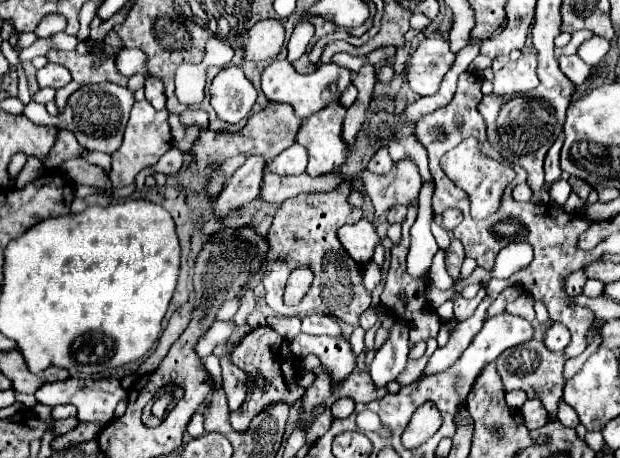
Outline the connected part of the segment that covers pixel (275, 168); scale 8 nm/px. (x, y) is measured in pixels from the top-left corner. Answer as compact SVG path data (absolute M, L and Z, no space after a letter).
M297 142L291 148L283 150L279 156L275 156L273 162L269 164L269 170L279 176L303 174L305 168L307 168L307 150Z

